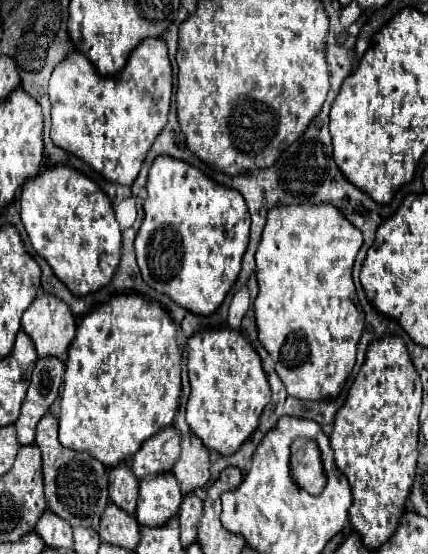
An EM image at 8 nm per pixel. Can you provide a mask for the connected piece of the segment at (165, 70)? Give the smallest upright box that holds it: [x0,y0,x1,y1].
[48,37,172,185]

